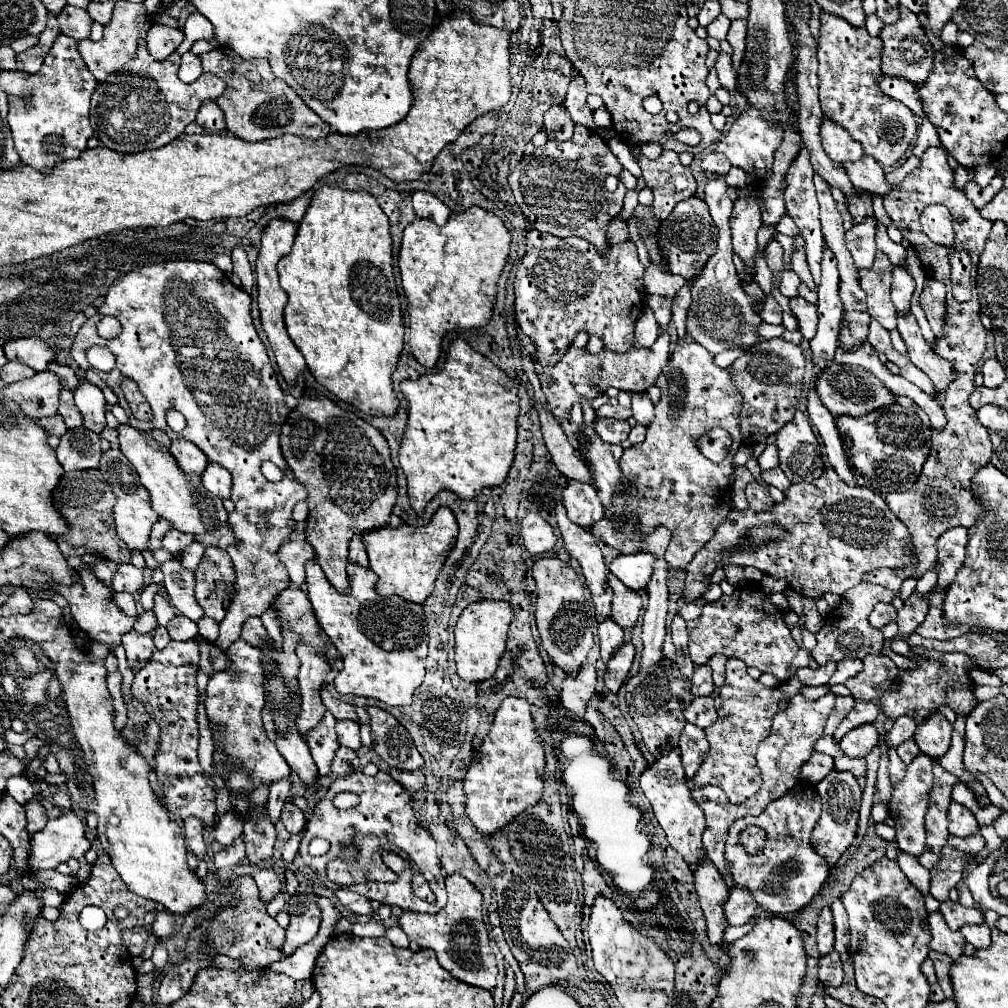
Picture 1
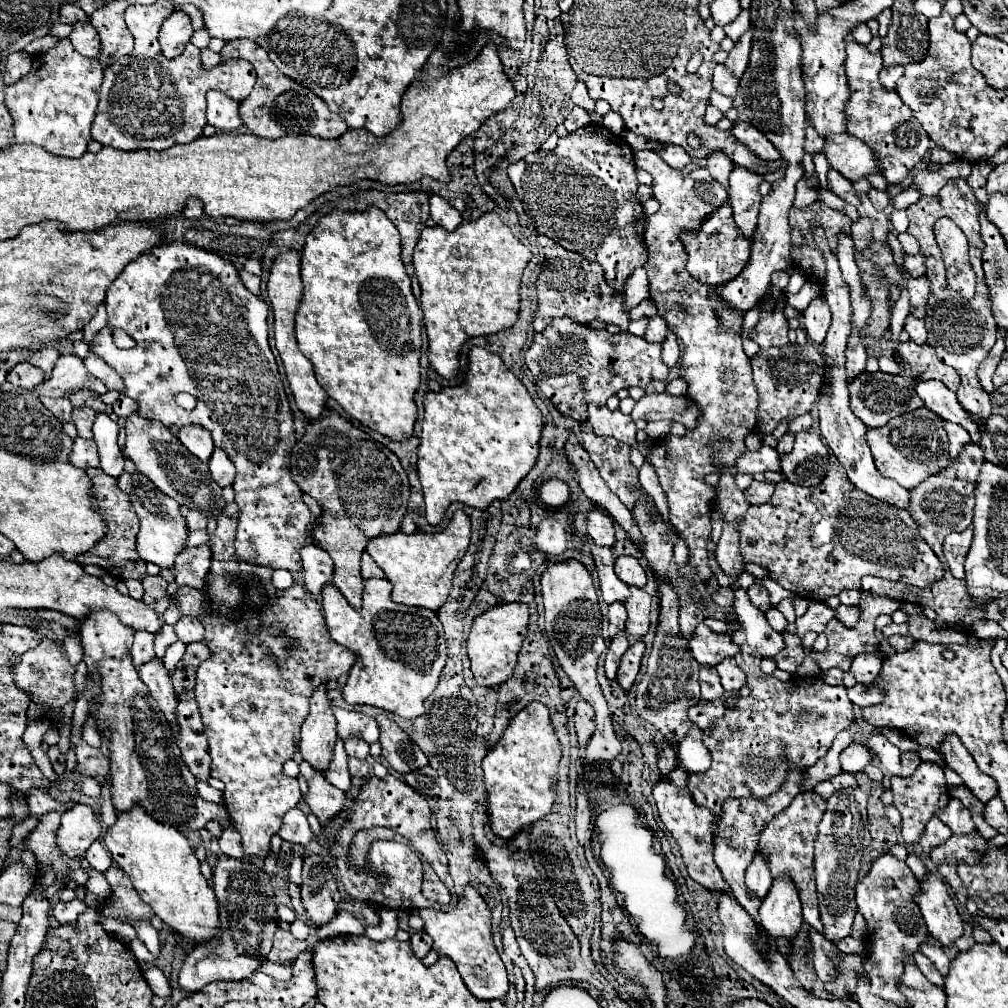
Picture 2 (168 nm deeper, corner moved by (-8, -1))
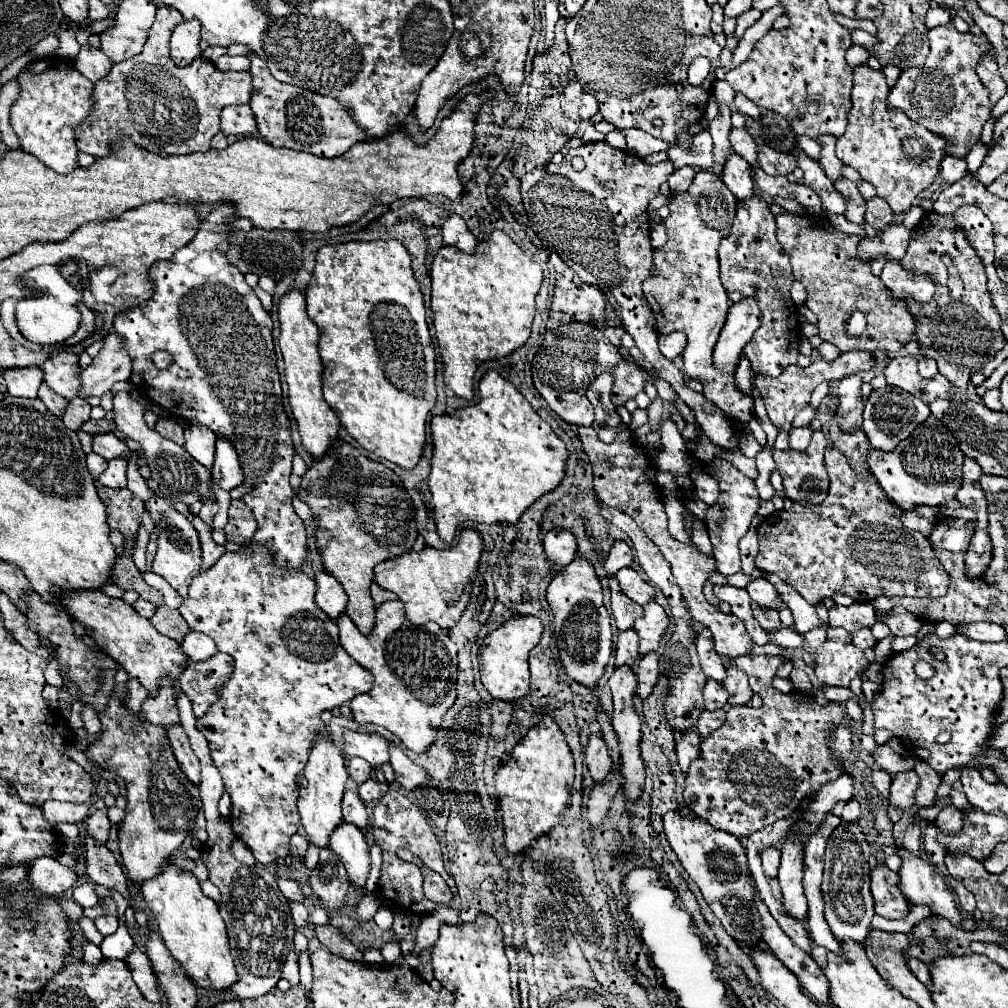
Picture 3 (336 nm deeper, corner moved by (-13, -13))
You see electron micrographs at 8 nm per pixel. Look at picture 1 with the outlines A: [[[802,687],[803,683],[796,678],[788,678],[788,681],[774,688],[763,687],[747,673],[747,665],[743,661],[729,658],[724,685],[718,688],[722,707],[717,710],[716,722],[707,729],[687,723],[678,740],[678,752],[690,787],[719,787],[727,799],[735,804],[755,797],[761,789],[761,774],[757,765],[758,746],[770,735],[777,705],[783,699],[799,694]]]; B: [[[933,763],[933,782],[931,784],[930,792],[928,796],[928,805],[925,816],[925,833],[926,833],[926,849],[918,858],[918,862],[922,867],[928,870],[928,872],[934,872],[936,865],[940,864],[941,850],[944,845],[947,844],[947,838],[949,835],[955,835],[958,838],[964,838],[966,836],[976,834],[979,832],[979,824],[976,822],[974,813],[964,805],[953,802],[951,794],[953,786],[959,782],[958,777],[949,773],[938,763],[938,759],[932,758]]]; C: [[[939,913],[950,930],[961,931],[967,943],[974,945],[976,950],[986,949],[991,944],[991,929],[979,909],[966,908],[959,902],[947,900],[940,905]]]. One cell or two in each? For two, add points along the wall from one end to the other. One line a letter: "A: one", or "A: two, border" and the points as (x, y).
A: two, border (703, 729), (709, 750), (690, 781)
B: two, border (952, 801), (948, 805), (946, 815), (949, 834)
C: two, border (984, 922), (967, 923), (959, 930)

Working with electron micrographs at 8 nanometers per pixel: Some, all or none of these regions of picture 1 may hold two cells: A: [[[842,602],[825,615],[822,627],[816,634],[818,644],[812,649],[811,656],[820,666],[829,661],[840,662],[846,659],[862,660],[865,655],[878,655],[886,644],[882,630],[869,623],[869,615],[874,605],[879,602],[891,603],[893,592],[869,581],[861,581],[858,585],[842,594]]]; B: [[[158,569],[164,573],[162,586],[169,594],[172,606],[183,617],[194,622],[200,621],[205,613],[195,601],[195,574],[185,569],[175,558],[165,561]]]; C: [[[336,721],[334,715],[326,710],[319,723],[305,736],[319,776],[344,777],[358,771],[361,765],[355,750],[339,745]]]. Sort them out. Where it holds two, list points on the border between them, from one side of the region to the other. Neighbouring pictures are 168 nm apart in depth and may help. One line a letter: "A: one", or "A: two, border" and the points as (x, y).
A: one
B: one
C: two, border (341, 746), (335, 751), (330, 761), (331, 775)

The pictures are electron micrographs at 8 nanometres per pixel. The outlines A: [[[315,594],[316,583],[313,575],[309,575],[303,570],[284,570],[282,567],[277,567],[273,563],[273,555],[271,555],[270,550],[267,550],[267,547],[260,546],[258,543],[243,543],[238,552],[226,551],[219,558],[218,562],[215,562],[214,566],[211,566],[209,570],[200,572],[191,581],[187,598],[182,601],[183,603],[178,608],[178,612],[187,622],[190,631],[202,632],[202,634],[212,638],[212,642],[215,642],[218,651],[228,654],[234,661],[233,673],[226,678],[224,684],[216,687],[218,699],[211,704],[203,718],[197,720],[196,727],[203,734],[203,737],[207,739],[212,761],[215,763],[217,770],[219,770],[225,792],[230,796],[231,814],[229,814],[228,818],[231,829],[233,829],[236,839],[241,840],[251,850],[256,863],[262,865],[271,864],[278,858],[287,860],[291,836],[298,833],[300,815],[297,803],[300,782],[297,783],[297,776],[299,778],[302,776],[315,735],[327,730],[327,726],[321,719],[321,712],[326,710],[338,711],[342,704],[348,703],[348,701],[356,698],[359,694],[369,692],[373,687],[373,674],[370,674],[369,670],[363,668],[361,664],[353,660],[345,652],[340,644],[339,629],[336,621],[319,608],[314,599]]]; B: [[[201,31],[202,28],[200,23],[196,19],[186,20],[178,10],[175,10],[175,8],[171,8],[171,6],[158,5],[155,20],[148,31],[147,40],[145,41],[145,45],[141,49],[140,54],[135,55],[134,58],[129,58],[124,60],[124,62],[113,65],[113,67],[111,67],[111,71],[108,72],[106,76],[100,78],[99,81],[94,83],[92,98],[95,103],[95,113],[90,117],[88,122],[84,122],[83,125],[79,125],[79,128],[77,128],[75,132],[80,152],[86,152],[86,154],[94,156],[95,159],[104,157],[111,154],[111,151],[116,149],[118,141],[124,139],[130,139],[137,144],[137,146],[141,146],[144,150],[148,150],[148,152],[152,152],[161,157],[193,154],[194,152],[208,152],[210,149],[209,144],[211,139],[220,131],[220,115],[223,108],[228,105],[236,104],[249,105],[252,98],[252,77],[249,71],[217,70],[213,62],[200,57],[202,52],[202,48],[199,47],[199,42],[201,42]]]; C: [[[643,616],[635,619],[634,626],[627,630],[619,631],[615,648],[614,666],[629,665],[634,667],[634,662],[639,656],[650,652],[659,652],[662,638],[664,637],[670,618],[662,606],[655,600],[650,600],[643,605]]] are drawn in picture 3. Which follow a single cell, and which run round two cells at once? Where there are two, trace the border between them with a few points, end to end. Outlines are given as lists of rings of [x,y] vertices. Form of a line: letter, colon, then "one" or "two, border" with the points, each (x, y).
A: one
B: two, border (184, 19), (170, 33), (169, 57), (177, 66), (187, 65), (195, 57), (199, 57)
C: two, border (632, 626), (632, 629), (637, 634), (640, 655)

